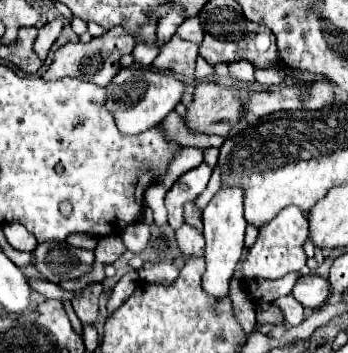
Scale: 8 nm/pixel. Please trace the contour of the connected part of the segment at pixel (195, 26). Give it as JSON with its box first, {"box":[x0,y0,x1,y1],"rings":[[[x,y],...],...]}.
{"box":[175,18,203,42],"rings":[[[191,18],[191,20],[185,20],[177,32],[175,32],[181,40],[191,40],[191,42],[201,42],[203,40],[203,28],[199,28],[199,18]]]}

